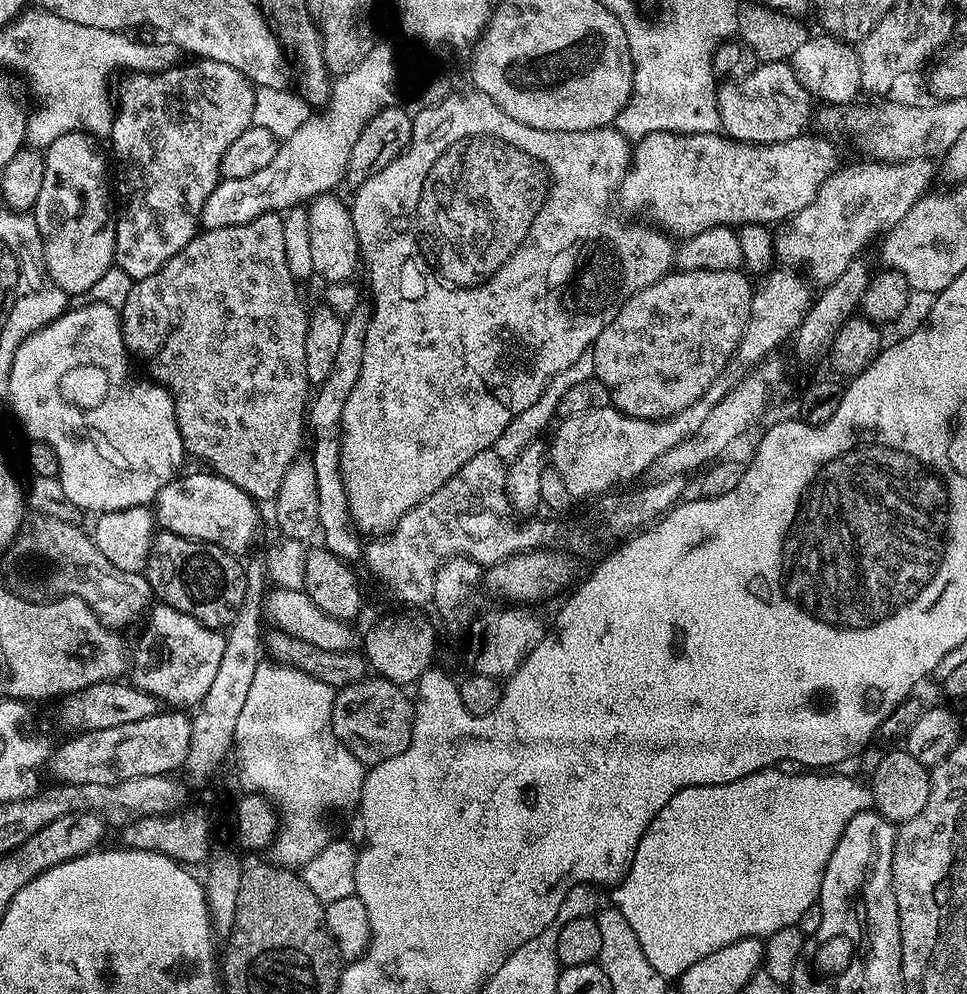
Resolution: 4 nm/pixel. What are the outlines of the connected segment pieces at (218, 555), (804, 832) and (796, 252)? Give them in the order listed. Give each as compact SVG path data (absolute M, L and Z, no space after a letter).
M160 530L155 533L143 573L150 582L153 597L159 603L182 614L190 614L190 618L202 622L207 628L224 630L229 627L246 600L246 572L241 561L236 560L239 559L233 553L216 544L188 540L173 532Z
M770 767L725 784L695 784L683 788L668 798L666 806L658 810L642 834L632 861L628 863L627 872L620 883L611 889L611 903L622 914L622 918L630 922L630 930L634 930L638 946L642 946L642 952L660 976L678 978L687 968L694 966L694 962L706 958L706 954L714 954L714 950L722 950L722 946L730 946L747 936L765 938L784 926L799 925L802 914L819 901L822 878L830 862L830 854L834 854L834 846L839 842L842 830L846 830L846 822L850 822L854 814L872 808L872 789L867 783L859 784L848 776L822 776L826 774L815 774L810 770L800 770L797 776L791 776L788 772L780 771L784 770Z
M931 159L905 160L903 164L867 163L833 172L812 201L791 217L780 233L775 233L775 255L779 259L781 256L785 265L801 264L820 286L834 283L876 235L879 237L905 218L906 212L932 188L932 175L938 172Z

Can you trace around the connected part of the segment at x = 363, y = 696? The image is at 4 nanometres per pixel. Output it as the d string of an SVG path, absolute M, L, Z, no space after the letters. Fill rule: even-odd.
M365 678L336 692L332 729L338 742L365 766L381 764L406 750L412 737L414 704L403 687L383 678Z

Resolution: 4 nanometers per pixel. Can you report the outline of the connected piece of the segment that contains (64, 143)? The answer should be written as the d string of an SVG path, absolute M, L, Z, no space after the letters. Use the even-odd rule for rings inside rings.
M83 131L62 134L44 152L46 174L42 177L42 190L34 215L38 222L38 234L42 234L44 270L49 280L55 282L69 297L83 297L104 274L113 267L116 259L116 225L113 213L108 212L110 200L110 172L104 169L104 156L96 144Z

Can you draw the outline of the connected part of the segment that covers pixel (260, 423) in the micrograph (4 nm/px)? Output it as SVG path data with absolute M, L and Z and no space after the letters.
M275 212L254 218L242 225L226 226L224 229L201 231L192 237L170 262L166 262L150 278L135 281L123 307L119 309L120 329L124 345L128 348L129 357L144 363L144 368L155 383L160 384L172 395L176 421L180 436L184 439L184 450L189 457L197 456L205 460L207 467L215 475L234 482L247 496L257 502L275 501L278 486L286 474L286 470L301 455L300 442L306 436L306 405L310 400L310 385L306 374L306 330L308 329L309 305L304 305L300 297L301 285L287 266L285 243L283 242L283 222Z

